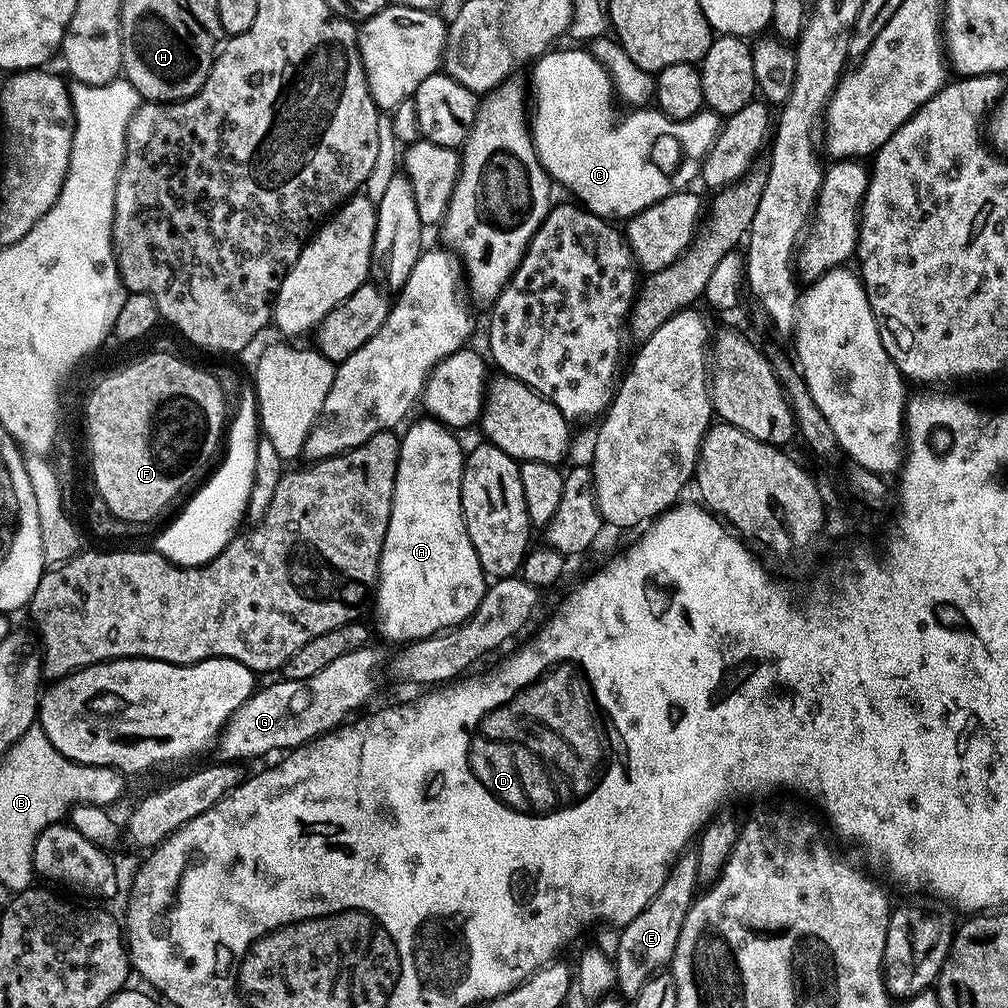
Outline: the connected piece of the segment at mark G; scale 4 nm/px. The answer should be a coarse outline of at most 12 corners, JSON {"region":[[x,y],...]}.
{"region":[[355,648],[253,692],[218,741],[224,762],[291,750],[376,692],[380,652]]}

